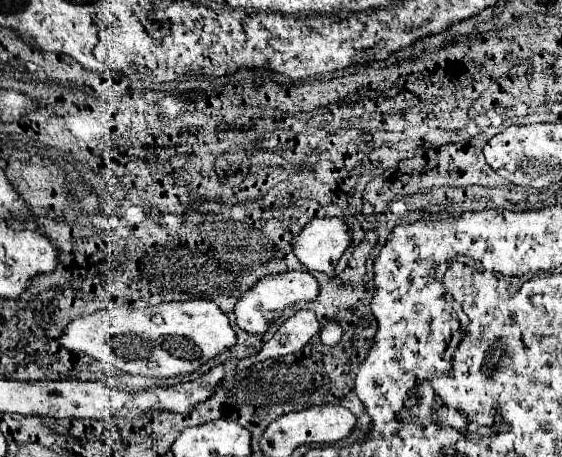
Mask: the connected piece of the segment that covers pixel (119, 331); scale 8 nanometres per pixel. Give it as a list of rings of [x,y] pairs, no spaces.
[[[207,299],[169,301],[155,307],[133,309],[127,305],[99,309],[73,319],[59,337],[69,351],[83,351],[99,361],[111,361],[115,369],[147,377],[173,377],[199,369],[211,357],[235,343],[235,333],[225,313]]]

